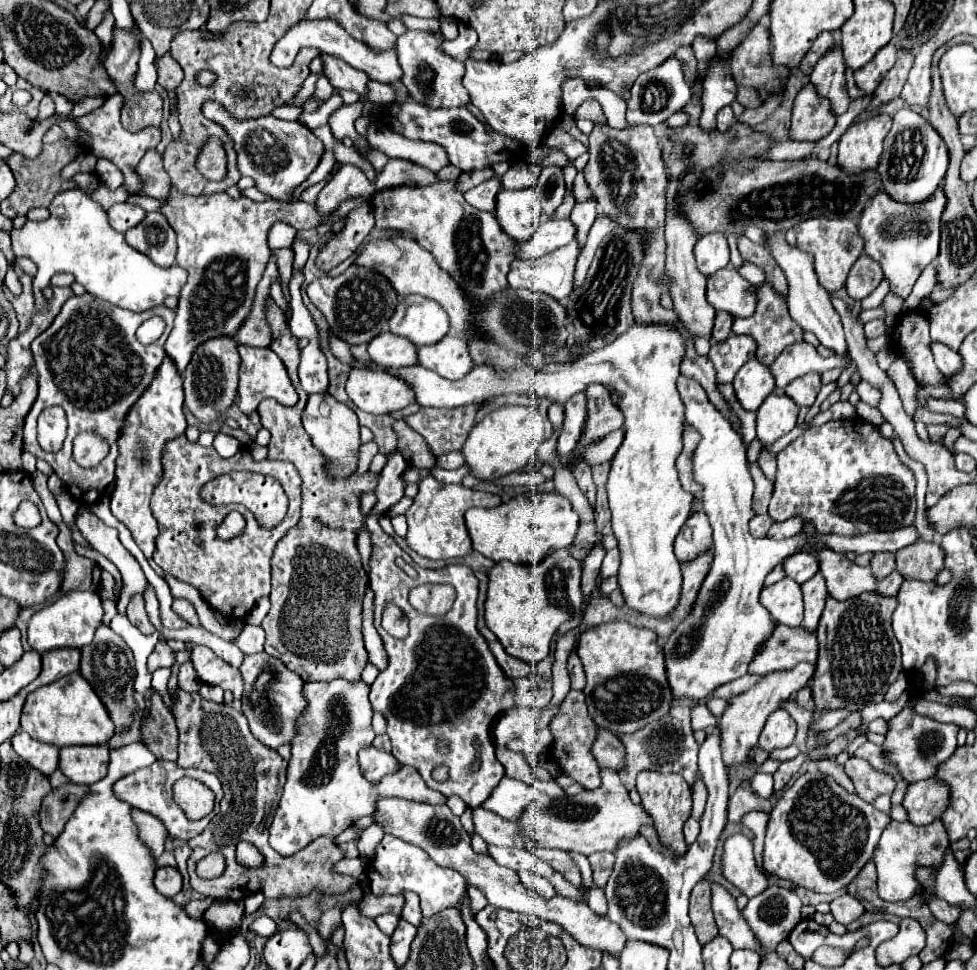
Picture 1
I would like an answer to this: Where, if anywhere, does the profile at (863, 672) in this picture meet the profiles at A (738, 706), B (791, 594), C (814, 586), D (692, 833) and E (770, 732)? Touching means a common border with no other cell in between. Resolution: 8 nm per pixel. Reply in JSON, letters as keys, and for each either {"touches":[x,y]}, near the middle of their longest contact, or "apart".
{"A":{"touches":[813,674]},"B":"apart","C":{"touches":[821,613]},"D":"apart","E":"apart"}

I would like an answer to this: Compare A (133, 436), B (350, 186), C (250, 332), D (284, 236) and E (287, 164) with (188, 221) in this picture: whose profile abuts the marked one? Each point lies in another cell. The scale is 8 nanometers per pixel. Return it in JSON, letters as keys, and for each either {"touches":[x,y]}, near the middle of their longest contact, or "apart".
{"A":{"touches":[174,362]},"B":{"touches":[320,211]},"C":{"touches":[254,296]},"D":{"touches":[271,226]},"E":{"touches":[280,200]}}

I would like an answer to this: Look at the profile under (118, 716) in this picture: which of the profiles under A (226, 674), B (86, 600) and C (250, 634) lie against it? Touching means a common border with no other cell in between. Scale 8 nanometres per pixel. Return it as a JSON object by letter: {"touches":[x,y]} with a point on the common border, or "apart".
{"A":"apart","B":{"touches":[93,636]},"C":"apart"}

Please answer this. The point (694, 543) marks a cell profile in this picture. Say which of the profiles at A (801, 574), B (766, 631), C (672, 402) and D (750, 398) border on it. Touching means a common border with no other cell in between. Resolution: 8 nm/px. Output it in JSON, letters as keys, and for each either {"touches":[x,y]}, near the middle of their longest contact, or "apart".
{"A":"apart","B":{"touches":[709,523]},"C":{"touches":[675,538]},"D":"apart"}

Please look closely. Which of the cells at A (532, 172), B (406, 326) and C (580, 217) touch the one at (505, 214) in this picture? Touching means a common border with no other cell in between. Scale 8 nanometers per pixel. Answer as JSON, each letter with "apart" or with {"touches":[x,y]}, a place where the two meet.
{"A":{"touches":[518,189]},"B":"apart","C":"apart"}

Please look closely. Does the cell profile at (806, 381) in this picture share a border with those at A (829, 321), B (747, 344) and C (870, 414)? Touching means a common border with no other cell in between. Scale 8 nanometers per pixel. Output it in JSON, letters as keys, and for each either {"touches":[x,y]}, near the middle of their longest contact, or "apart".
{"A":"apart","B":"apart","C":"apart"}

